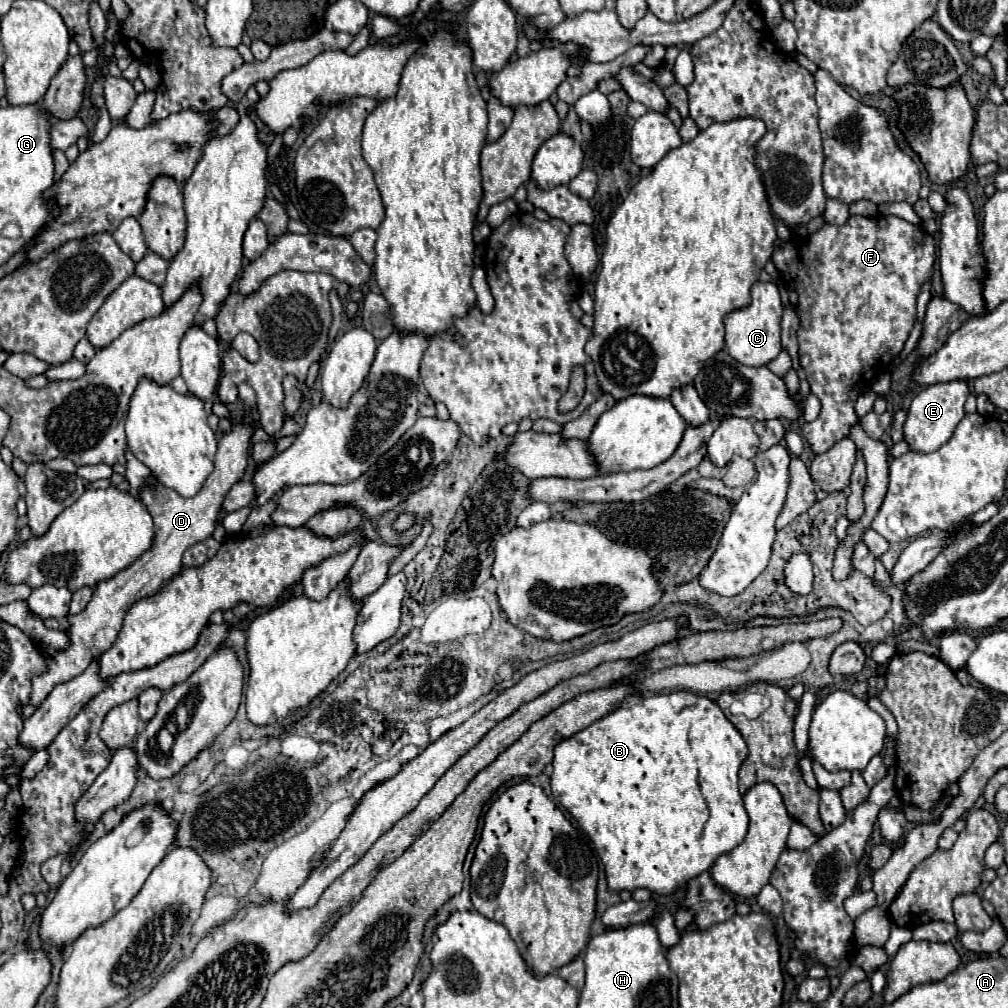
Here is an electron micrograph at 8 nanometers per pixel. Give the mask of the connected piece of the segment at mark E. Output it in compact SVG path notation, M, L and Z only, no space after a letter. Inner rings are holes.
M953 380L953 382L945 382L945 384L925 386L913 398L913 402L909 406L905 428L903 428L905 440L909 442L911 450L917 450L917 452L935 452L935 448L941 448L953 436L957 424L965 416L963 404L965 404L967 396L969 396L969 384L967 384L967 380Z

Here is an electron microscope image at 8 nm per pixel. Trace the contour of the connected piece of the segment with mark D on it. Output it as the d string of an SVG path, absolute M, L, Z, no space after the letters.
M255 422L237 424L231 428L231 432L219 436L215 470L209 474L203 488L193 498L183 498L175 490L169 490L161 484L139 494L141 502L151 512L155 528L157 528L157 536L155 536L153 546L141 558L137 558L129 568L121 570L111 580L99 582L95 592L93 592L91 602L87 604L87 608L81 614L67 616L67 620L69 620L67 636L69 636L71 644L63 652L47 650L49 672L33 678L33 694L31 694L31 702L27 706L23 706L23 718L29 718L35 712L35 708L47 698L47 694L53 690L53 686L79 676L89 666L89 662L93 658L99 658L103 652L107 652L113 646L113 642L117 640L117 634L123 626L123 618L129 612L131 604L135 604L141 598L155 596L165 584L169 584L171 578L175 578L181 572L183 552L189 546L207 540L213 534L215 522L217 522L217 512L223 504L225 494L245 474L249 448L251 448L251 436L253 436L255 428L257 428Z

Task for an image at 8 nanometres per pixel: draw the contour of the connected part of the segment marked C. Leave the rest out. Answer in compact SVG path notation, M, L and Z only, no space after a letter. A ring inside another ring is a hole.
M755 282L751 288L753 302L747 308L725 316L725 350L745 366L765 366L781 352L781 314L783 304L773 282Z

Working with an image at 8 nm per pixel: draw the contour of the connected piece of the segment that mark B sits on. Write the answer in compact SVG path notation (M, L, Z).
M679 690L673 694L657 694L657 696L643 698L635 706L621 706L621 708L609 712L607 716L603 716L601 720L593 722L591 726L583 728L581 732L559 740L559 744L555 746L553 762L551 762L553 764L551 790L553 790L553 796L561 802L561 806L571 812L571 816L579 822L579 826L589 834L591 842L595 844L595 850L605 866L607 884L609 884L611 892L623 892L623 890L633 892L637 888L645 888L653 894L669 896L675 890L683 888L687 884L687 880L707 872L721 854L727 854L729 850L733 850L735 846L739 846L743 842L743 838L747 834L749 816L745 812L743 798L739 792L737 772L745 758L747 758L747 744L741 738L741 734L737 732L737 728L721 712L721 708L705 696L699 696L699 694L693 694L687 690Z

